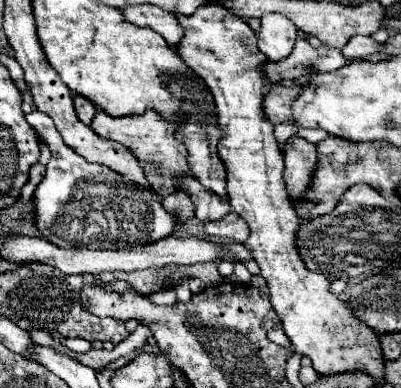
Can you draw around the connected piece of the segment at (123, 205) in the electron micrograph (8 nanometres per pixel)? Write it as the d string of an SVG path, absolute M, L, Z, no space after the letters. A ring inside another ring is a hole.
M33 111L25 115L25 119L37 131L39 141L51 151L47 175L33 193L33 221L41 237L61 249L125 249L155 243L175 231L175 225L179 223L177 215L169 213L151 189L137 189L133 181L109 167L87 163L63 143L51 117L45 113ZM123 215L127 219L123 219Z

